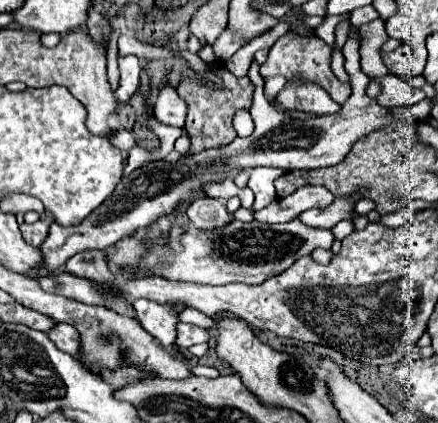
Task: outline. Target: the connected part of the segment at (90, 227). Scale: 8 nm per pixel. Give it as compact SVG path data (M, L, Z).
M355 41L345 43L343 47L345 55L345 69L349 71L353 95L341 105L341 109L333 115L325 117L305 117L305 119L293 119L287 111L277 111L265 101L263 93L263 79L259 75L259 65L253 59L249 69L249 79L255 83L255 103L251 113L255 117L255 131L249 137L233 139L227 147L221 149L207 149L197 155L179 157L179 161L149 161L143 167L131 171L125 175L119 185L115 187L113 195L105 199L85 221L79 225L63 227L59 223L51 223L47 239L39 245L41 251L41 265L31 269L27 277L39 279L43 275L49 275L65 265L65 261L81 251L93 251L101 249L105 251L109 245L117 243L125 235L133 235L141 227L149 227L153 221L157 221L161 215L171 213L179 203L191 199L201 191L201 181L213 181L213 177L227 177L227 173L235 173L243 167L281 167L287 171L295 169L317 169L317 167L331 167L341 163L347 153L351 151L353 143L375 129L383 129L393 121L391 109L377 103L377 99L369 97L365 93L367 89L367 77L361 71L361 57L359 57L359 45Z

